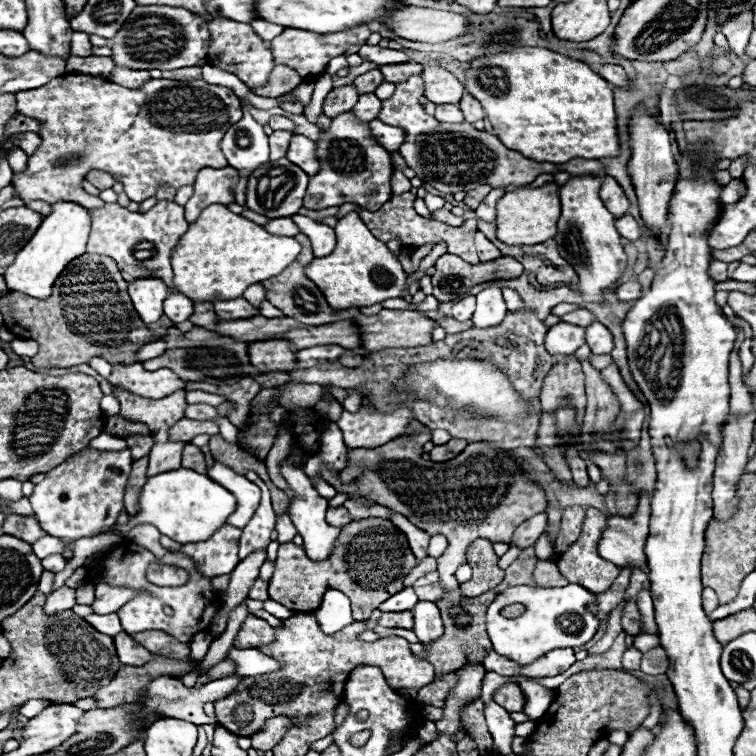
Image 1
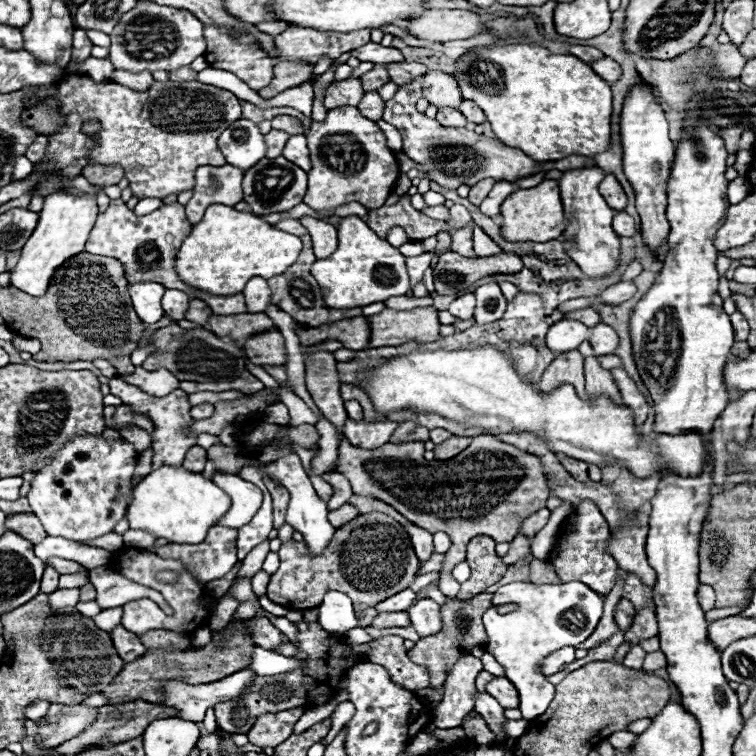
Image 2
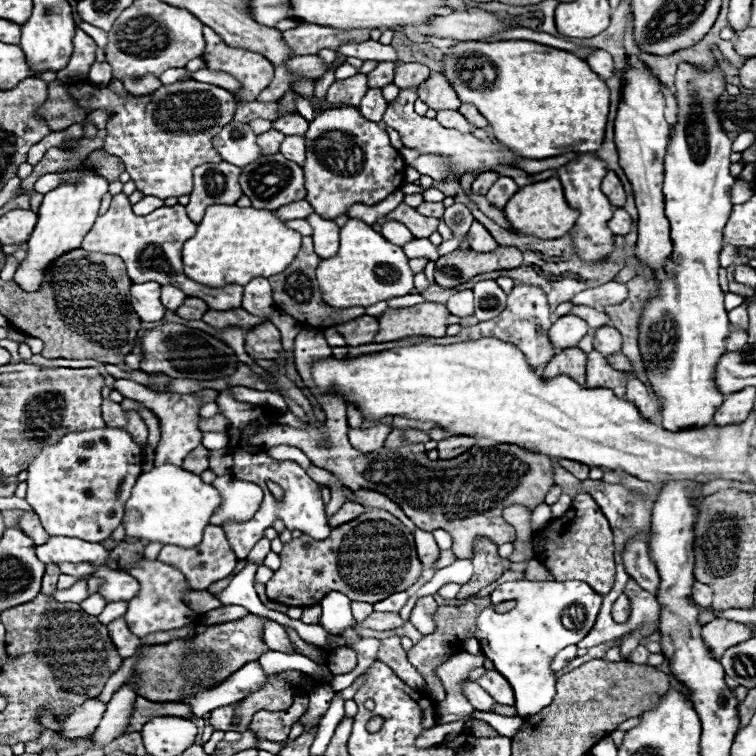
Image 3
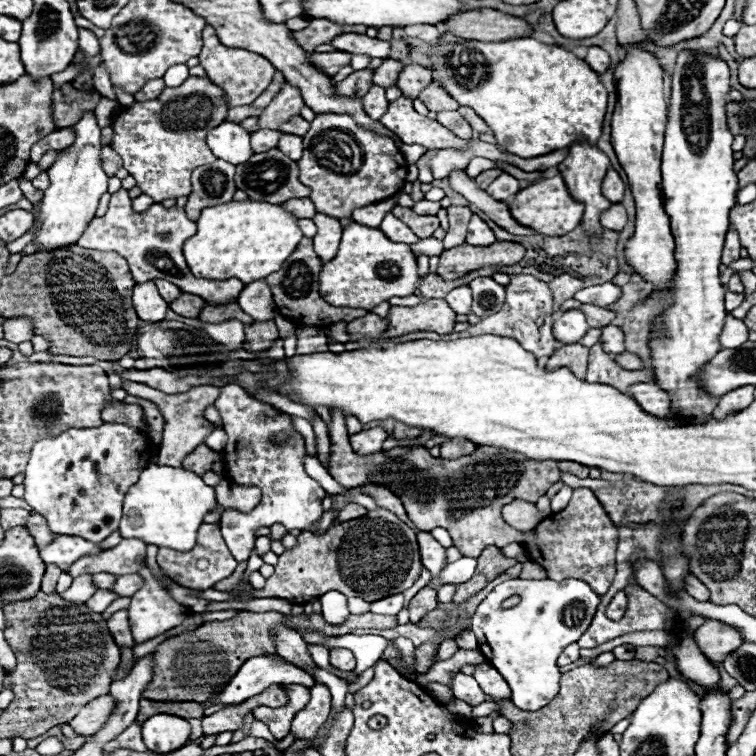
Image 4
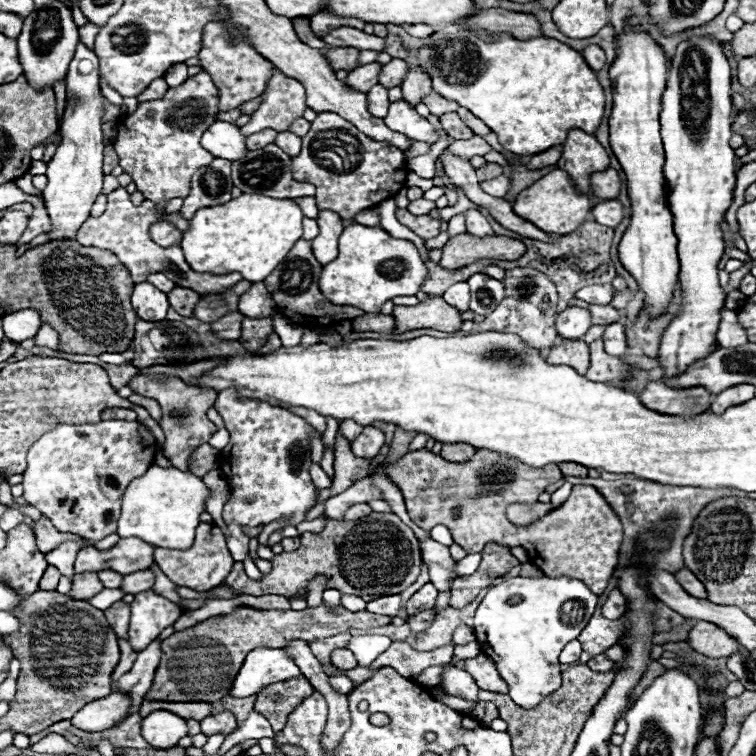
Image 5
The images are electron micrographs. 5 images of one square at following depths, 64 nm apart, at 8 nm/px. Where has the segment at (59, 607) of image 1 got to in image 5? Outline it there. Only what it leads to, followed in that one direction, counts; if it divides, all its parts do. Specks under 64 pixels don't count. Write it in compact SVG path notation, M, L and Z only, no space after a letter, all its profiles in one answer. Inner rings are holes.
M82 572L82 574L74 576L74 584L72 584L72 590L68 596L76 598L76 600L88 600L102 590L104 590L104 586L98 580L96 572Z

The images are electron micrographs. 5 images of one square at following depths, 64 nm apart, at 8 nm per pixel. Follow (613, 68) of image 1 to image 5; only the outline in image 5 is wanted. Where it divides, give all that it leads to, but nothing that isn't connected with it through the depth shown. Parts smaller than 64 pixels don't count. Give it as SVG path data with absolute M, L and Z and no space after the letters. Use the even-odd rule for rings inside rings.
M590 44L588 48L584 48L584 58L586 58L586 62L590 64L590 68L592 70L600 70L602 66L604 66L604 50L600 48L600 46L596 46L596 44Z

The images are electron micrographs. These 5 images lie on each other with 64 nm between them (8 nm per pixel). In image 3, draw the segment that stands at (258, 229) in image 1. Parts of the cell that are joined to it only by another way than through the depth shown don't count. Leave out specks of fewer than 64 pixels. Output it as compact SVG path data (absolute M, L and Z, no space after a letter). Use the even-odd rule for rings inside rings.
M214 204L206 208L206 214L198 224L196 234L184 242L184 248L182 248L184 272L190 280L196 280L208 286L226 286L232 282L244 286L252 278L268 278L282 272L298 254L300 242L302 242L300 232L288 228L286 220L280 220L276 216L276 210L260 210L252 206L240 208L236 204Z

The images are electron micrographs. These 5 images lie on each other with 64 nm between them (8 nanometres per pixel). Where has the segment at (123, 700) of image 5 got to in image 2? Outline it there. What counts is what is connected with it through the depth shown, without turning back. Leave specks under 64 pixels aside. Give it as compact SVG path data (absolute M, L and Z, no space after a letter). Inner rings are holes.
M52 704L46 716L46 724L42 724L36 740L42 742L46 748L60 746L64 740L70 740L72 736L88 728L88 724L96 720L96 716L98 716L98 708L92 706Z

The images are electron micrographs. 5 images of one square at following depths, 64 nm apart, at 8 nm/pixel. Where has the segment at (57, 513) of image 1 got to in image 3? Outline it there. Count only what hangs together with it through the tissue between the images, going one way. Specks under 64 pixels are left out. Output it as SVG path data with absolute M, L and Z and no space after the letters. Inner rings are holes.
M94 428L70 432L58 444L44 444L28 466L26 500L40 516L50 536L72 536L86 542L106 540L122 522L130 488L142 472L144 446L136 444L122 428ZM108 472L120 472L120 490Z

